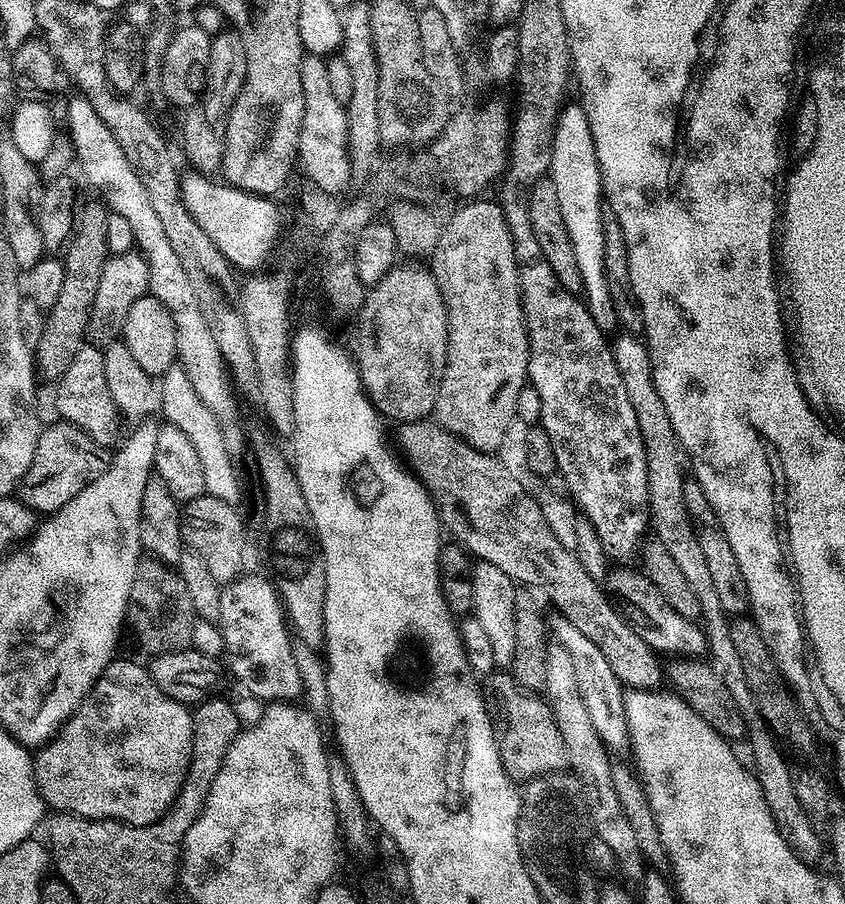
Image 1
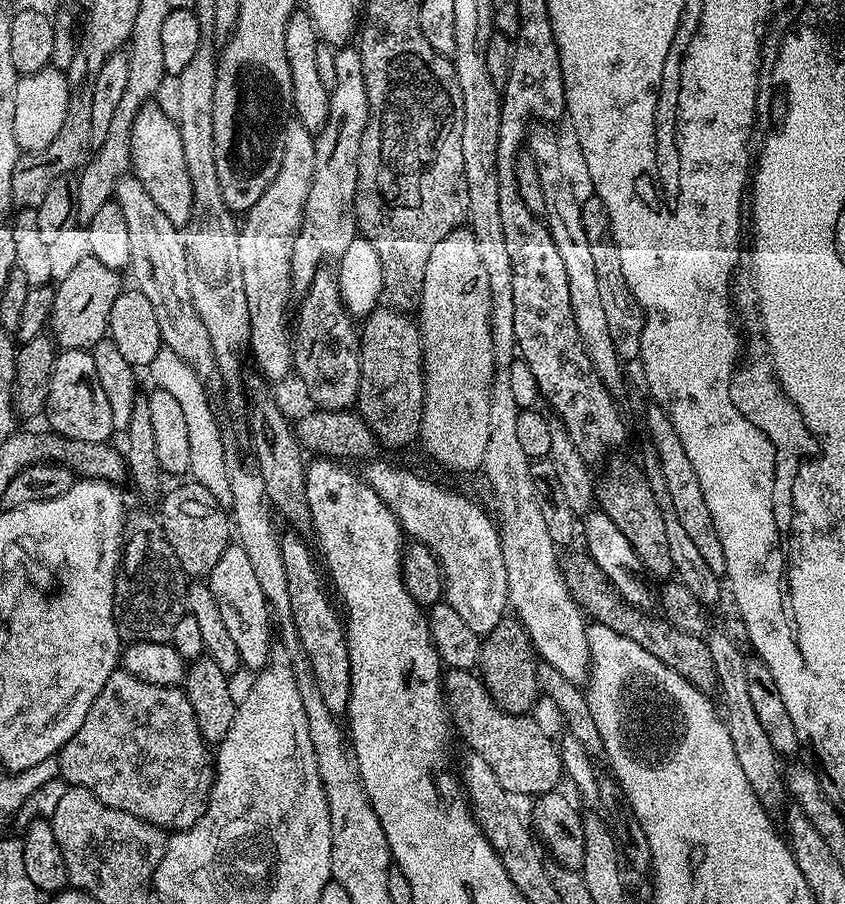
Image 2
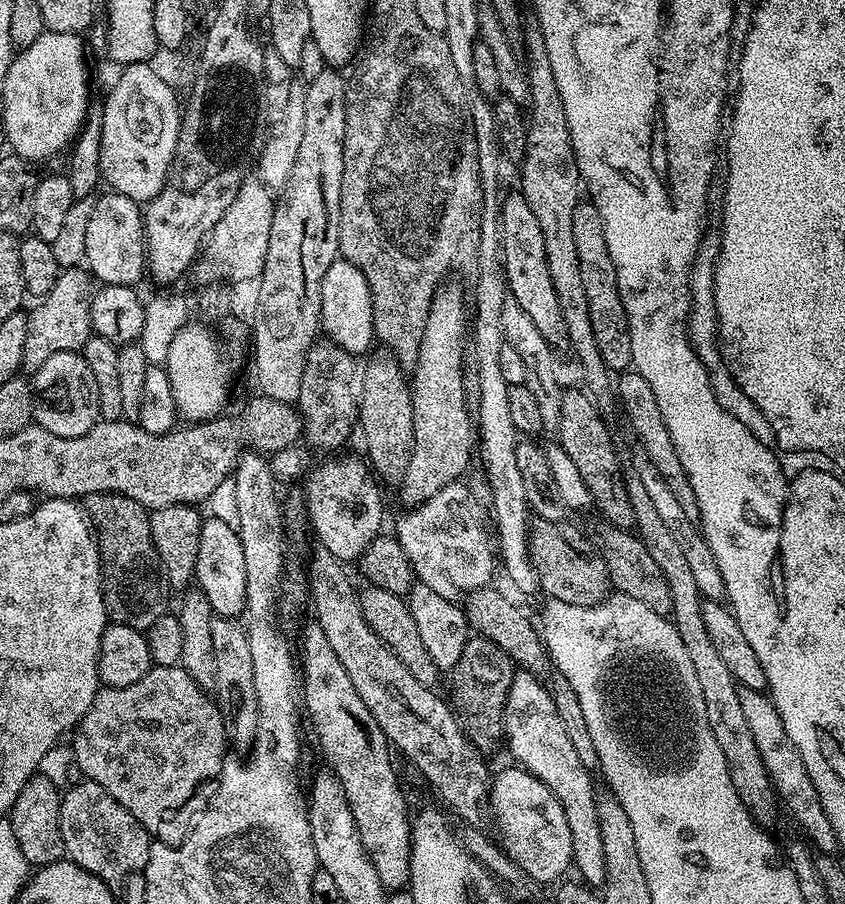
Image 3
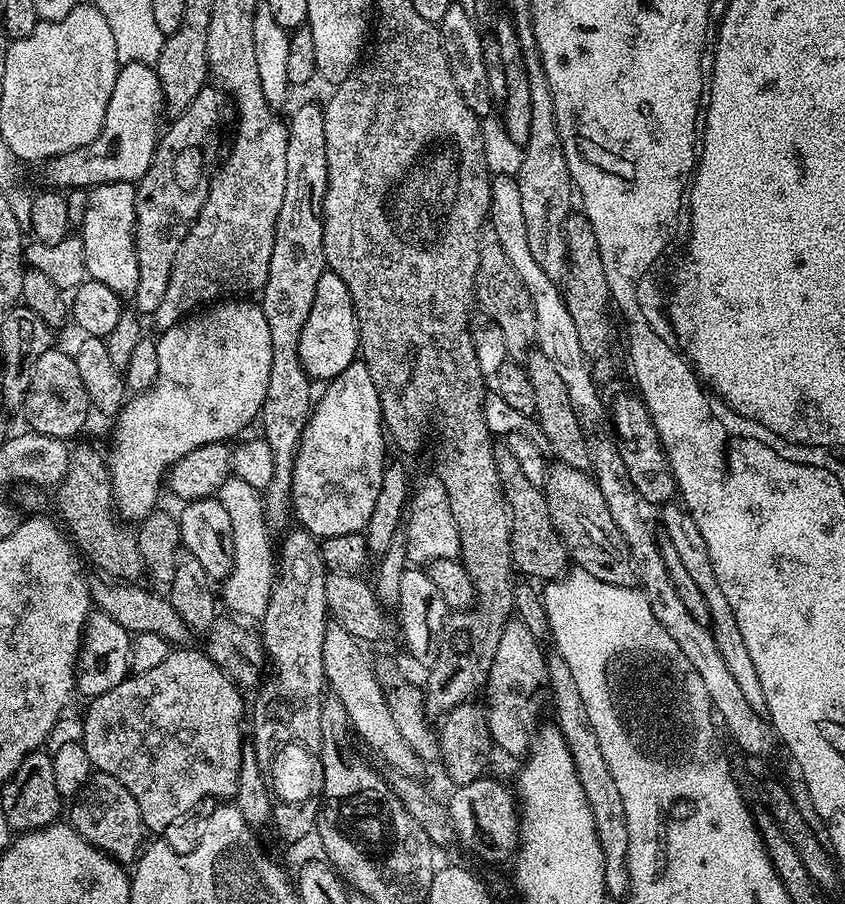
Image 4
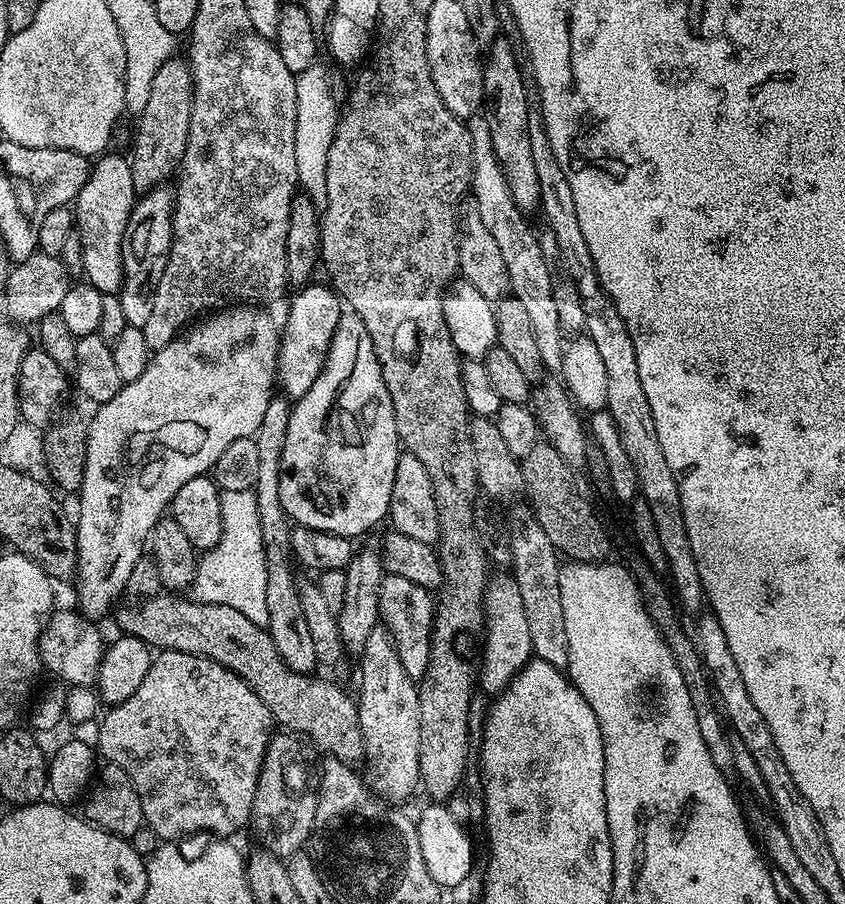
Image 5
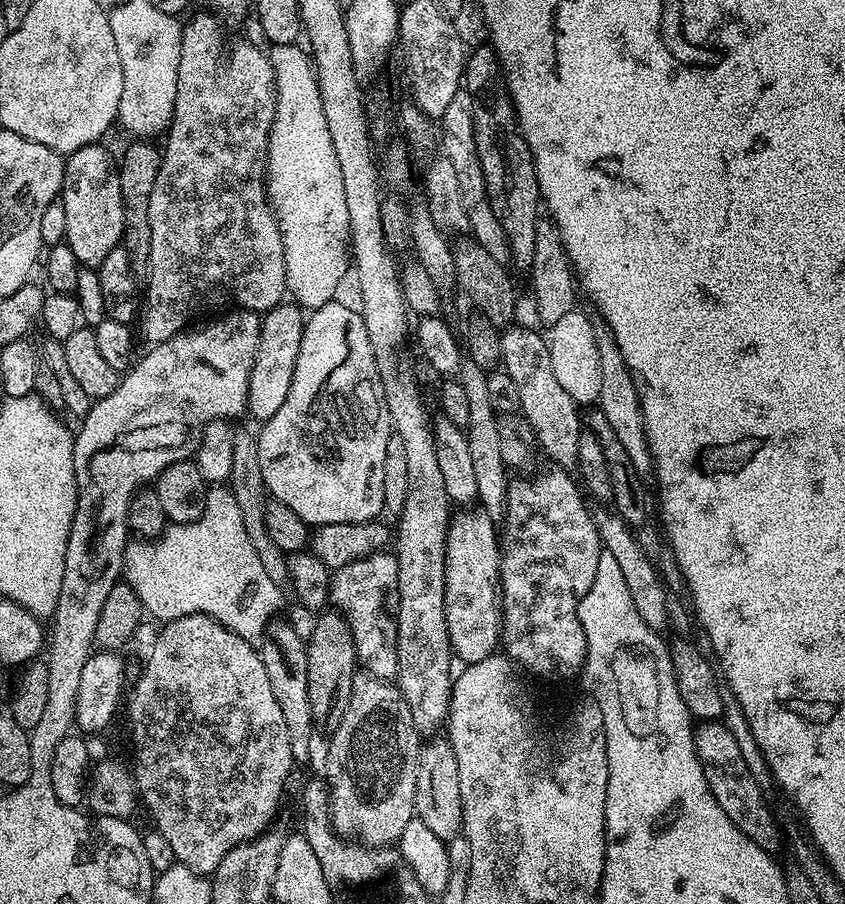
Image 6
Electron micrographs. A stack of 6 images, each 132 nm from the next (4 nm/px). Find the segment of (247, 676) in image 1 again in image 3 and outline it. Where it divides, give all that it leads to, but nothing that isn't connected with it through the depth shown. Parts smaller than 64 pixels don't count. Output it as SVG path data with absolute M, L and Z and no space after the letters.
M209 515L200 521L198 554L194 580L199 591L210 602L213 613L220 618L236 618L245 611L248 595L246 594L246 558L242 554L244 541L240 533L227 520L220 520Z

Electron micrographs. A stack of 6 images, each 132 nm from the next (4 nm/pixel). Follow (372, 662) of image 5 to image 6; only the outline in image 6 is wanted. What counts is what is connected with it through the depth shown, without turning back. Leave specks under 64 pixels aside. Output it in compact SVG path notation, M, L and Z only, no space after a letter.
M363 670L357 671L354 690L350 694L350 706L346 706L346 714L331 736L332 741L328 744L326 783L330 793L333 825L341 833L351 834L361 844L374 848L395 845L402 830L406 830L406 822L414 818L416 811L414 794L422 751L422 733L416 728L414 714L410 714L406 698L395 683L375 680Z

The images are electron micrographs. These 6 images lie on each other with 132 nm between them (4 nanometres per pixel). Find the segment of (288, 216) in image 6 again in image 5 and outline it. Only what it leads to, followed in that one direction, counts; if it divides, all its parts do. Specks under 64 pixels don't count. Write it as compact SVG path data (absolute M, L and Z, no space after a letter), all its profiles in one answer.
M320 62L302 70L296 77L298 94L298 122L296 123L296 161L298 162L298 184L313 200L323 201L326 186L326 158L330 154L330 142L336 133L338 104L332 97L332 84L328 72Z

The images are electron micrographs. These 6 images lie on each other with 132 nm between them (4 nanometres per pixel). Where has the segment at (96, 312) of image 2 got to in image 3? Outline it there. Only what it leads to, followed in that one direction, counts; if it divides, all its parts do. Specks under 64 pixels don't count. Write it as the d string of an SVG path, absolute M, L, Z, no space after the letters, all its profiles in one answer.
M71 267L61 271L47 302L40 302L33 312L27 313L28 325L24 335L21 365L23 371L34 374L50 358L59 352L80 352L85 342L94 335L92 330L93 281L83 267Z

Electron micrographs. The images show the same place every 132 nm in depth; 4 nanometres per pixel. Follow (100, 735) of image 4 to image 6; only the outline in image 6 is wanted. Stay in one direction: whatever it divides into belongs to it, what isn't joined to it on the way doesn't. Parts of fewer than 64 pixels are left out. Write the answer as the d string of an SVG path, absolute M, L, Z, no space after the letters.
M190 614L189 616L183 616L177 620L167 621L163 625L164 628L156 636L156 641L152 644L152 657L148 660L148 665L144 668L144 677L136 684L136 690L131 691L130 700L132 696L132 702L127 703L126 712L128 708L128 724L132 727L132 756L136 759L136 764L134 763L134 775L136 777L136 786L138 789L139 799L148 806L149 810L152 811L152 816L156 819L156 828L160 831L160 836L162 839L168 843L168 848L170 851L176 855L175 859L179 863L186 865L190 870L194 870L199 876L208 878L215 873L216 867L222 862L222 858L226 858L226 854L230 854L230 850L234 850L239 846L239 844L245 844L246 841L252 840L255 836L261 836L263 832L269 831L272 819L276 816L276 811L280 808L280 799L284 796L284 787L288 784L288 775L292 772L292 767L294 767L294 761L292 758L292 743L290 742L290 730L286 726L286 718L282 718L282 706L278 706L278 698L274 698L274 690L270 686L270 678L266 674L266 666L264 665L263 655L258 651L257 645L253 641L249 640L246 636L239 636L225 626L222 622L218 622L213 616L207 616L206 614Z

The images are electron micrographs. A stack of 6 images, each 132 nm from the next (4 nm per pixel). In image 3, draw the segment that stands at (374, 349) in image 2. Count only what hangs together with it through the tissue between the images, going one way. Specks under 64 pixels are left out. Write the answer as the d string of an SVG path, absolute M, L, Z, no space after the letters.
M384 355L381 360L372 360L368 364L368 373L364 376L364 393L360 392L358 396L358 428L364 431L364 448L368 451L366 460L371 471L385 485L398 486L410 467L410 454L414 446L412 389L406 379L405 369L395 359Z

